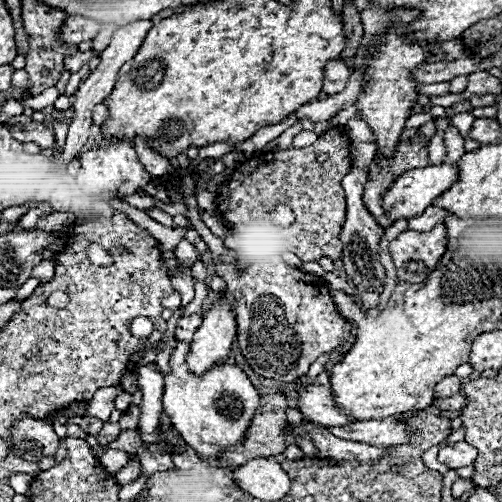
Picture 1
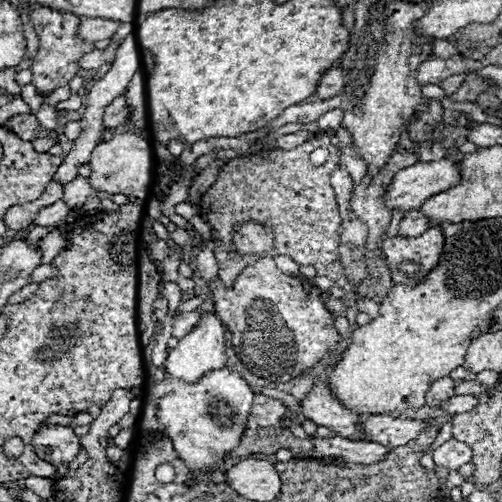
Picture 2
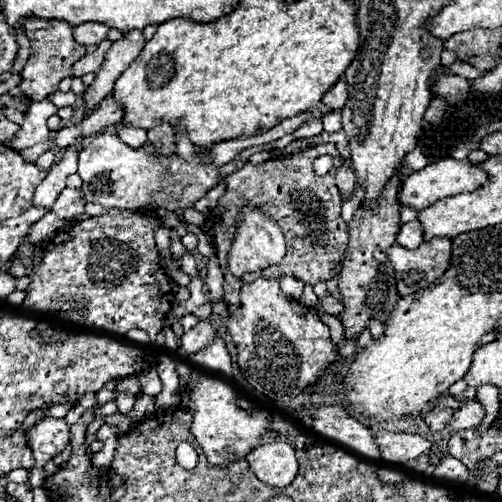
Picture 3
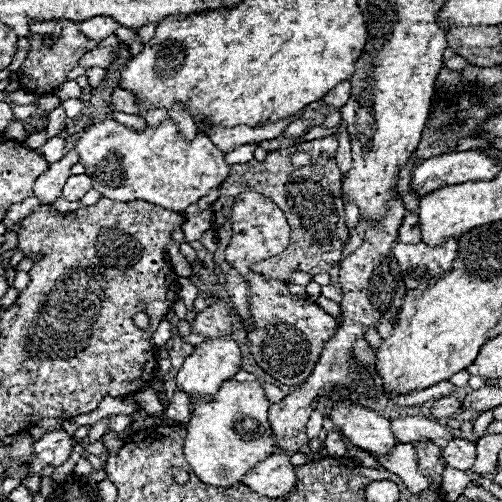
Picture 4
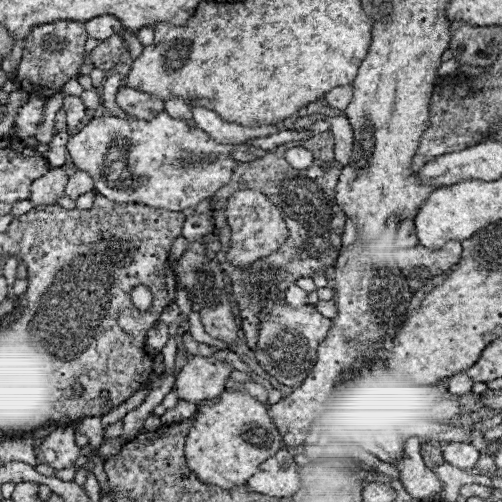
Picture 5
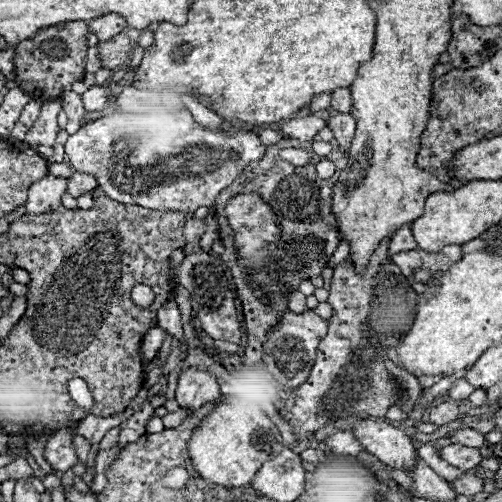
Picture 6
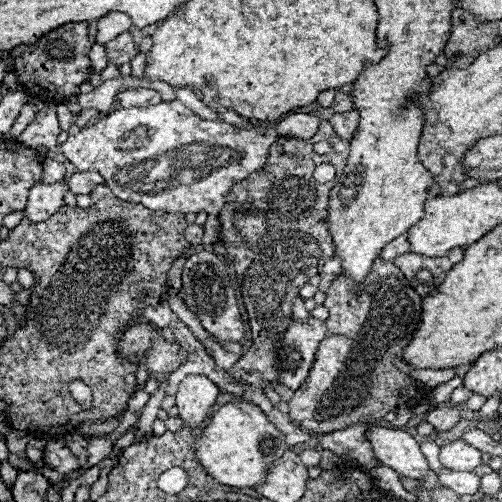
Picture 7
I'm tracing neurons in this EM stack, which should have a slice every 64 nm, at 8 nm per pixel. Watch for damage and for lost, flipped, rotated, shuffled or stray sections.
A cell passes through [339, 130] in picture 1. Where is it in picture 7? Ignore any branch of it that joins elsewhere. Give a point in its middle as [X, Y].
[270, 275]

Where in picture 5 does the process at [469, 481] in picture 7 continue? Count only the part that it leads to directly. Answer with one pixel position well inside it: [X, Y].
[473, 490]

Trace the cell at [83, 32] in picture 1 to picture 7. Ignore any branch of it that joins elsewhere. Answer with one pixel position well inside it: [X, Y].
[111, 25]

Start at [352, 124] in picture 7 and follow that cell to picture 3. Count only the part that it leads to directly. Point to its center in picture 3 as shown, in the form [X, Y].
[346, 182]

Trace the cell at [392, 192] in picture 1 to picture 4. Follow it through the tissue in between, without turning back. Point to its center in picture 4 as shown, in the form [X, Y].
[450, 169]

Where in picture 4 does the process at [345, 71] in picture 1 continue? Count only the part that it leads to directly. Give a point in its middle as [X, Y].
[338, 97]

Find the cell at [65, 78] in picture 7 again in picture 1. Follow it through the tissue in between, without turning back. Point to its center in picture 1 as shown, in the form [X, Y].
[42, 23]

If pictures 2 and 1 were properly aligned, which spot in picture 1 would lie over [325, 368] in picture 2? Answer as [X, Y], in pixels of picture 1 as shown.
[332, 368]

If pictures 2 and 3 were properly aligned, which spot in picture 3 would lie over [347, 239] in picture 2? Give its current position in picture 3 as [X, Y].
[350, 249]

